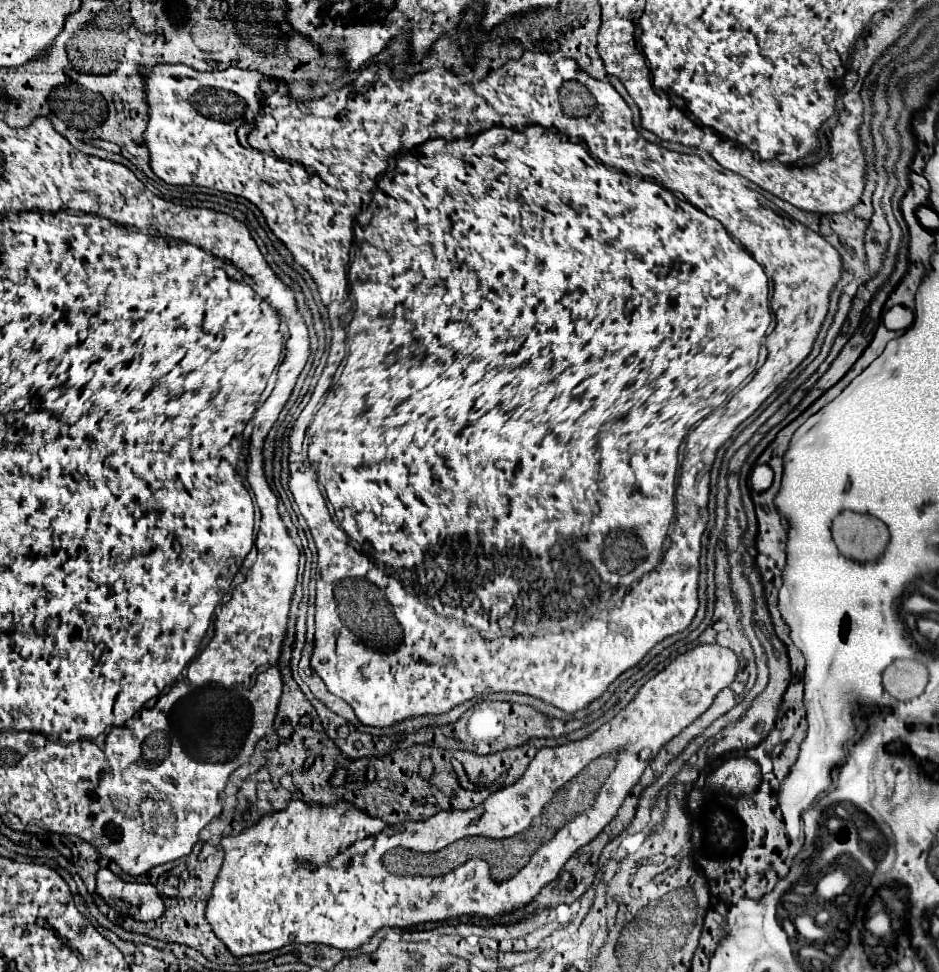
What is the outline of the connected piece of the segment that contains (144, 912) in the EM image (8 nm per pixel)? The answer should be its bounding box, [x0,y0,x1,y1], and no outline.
[96,869,164,921]

